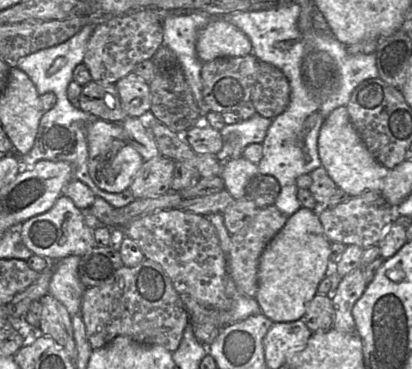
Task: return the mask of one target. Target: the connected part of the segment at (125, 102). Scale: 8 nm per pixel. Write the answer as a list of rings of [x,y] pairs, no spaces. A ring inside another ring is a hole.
[[[132,72],[119,79],[115,86],[119,93],[122,108],[128,116],[139,118],[150,113],[150,87],[143,78]]]

